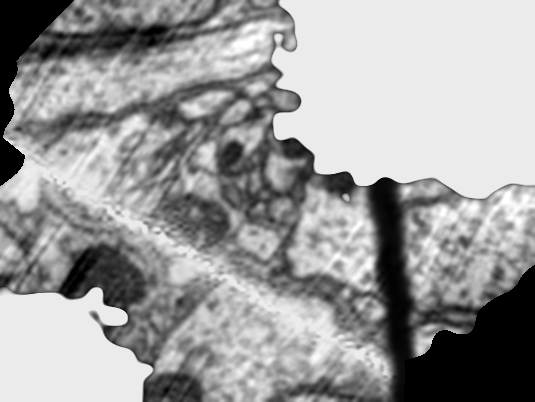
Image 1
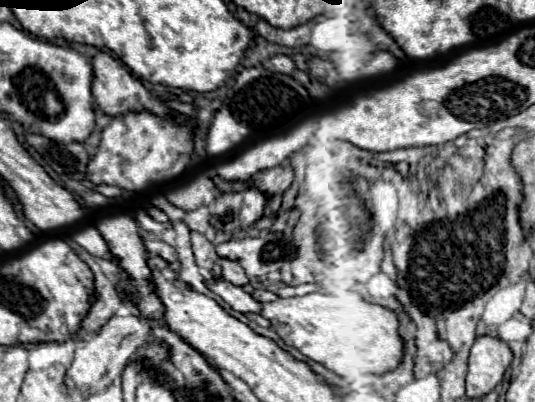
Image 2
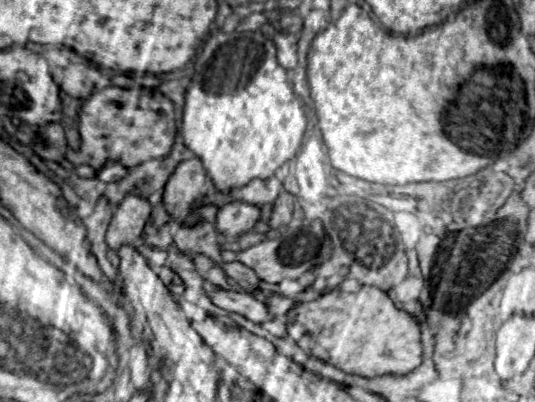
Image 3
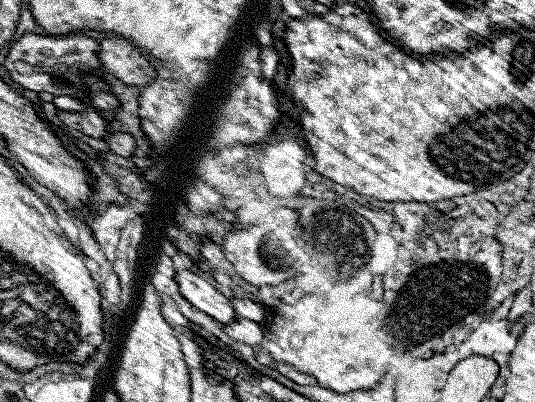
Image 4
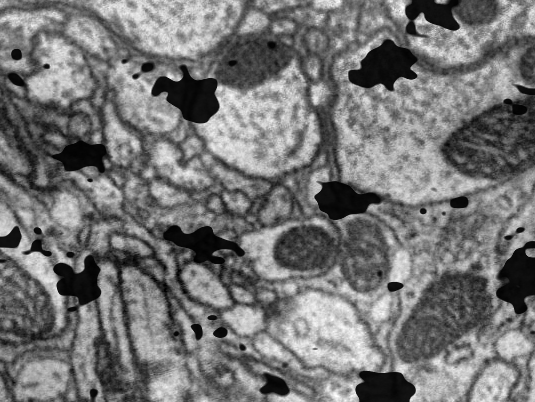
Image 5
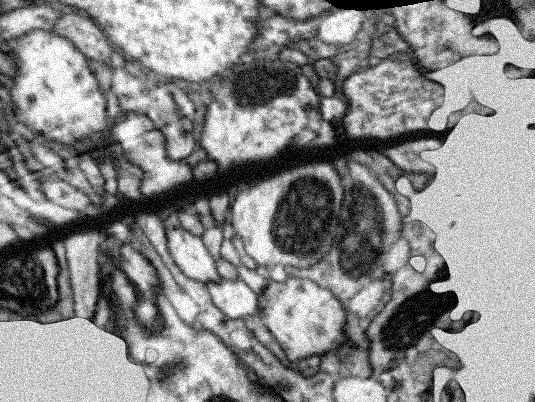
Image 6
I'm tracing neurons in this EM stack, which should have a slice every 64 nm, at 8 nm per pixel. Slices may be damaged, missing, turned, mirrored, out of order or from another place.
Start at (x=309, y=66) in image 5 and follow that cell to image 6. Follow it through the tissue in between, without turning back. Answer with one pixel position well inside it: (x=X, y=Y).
(x=327, y=87)

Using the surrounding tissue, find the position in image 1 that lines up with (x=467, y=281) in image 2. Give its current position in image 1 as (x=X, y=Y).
(x=76, y=288)

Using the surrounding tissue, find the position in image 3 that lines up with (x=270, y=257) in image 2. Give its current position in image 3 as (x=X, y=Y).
(x=289, y=260)

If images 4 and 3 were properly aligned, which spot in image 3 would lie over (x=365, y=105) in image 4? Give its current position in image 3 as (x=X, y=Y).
(x=368, y=91)

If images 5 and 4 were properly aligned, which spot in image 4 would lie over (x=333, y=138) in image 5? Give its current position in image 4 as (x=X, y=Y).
(x=296, y=117)

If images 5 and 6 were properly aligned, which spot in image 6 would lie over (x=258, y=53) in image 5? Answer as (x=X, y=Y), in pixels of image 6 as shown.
(x=265, y=78)

